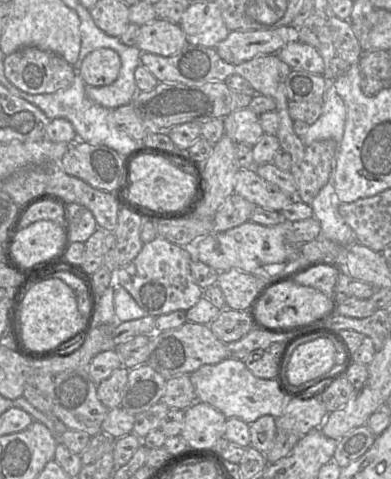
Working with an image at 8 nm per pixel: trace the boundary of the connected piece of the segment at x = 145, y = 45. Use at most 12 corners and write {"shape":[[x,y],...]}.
{"shape":[[156,18],[140,26],[141,52],[169,57],[187,43],[178,23]]}

